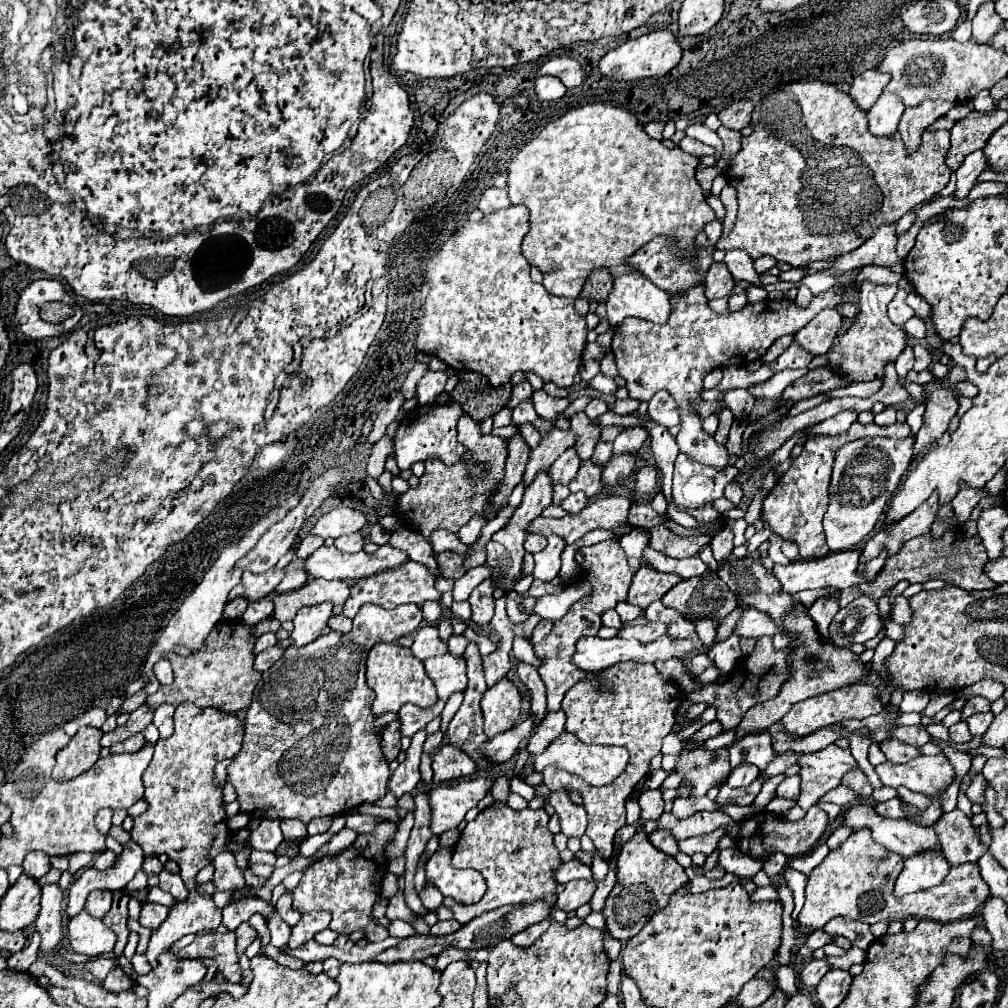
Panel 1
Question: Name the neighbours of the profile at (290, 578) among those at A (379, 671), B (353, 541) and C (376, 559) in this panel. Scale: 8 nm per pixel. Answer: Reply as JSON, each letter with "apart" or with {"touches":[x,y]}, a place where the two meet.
{"A":"apart","B":"apart","C":{"touches":[306,569]}}

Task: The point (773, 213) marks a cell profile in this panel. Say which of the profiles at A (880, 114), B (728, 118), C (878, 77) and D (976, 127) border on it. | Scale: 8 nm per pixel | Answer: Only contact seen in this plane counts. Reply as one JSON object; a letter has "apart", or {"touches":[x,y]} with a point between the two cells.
{"A":{"touches":[873,133]},"B":{"touches":[751,113]},"C":{"touches":[856,104]},"D":{"touches":[947,152]}}

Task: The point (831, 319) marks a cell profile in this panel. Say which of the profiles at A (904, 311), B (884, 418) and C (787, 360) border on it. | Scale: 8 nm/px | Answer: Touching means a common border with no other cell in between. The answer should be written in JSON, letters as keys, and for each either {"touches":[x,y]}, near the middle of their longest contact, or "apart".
{"A":"apart","B":"apart","C":{"touches":[803,349]}}

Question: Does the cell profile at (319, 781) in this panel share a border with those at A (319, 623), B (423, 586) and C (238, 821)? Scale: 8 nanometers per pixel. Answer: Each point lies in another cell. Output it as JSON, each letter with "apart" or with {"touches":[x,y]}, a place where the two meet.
{"A":{"touches":[311,641]},"B":{"touches":[384,606]},"C":{"touches":[247,813]}}

